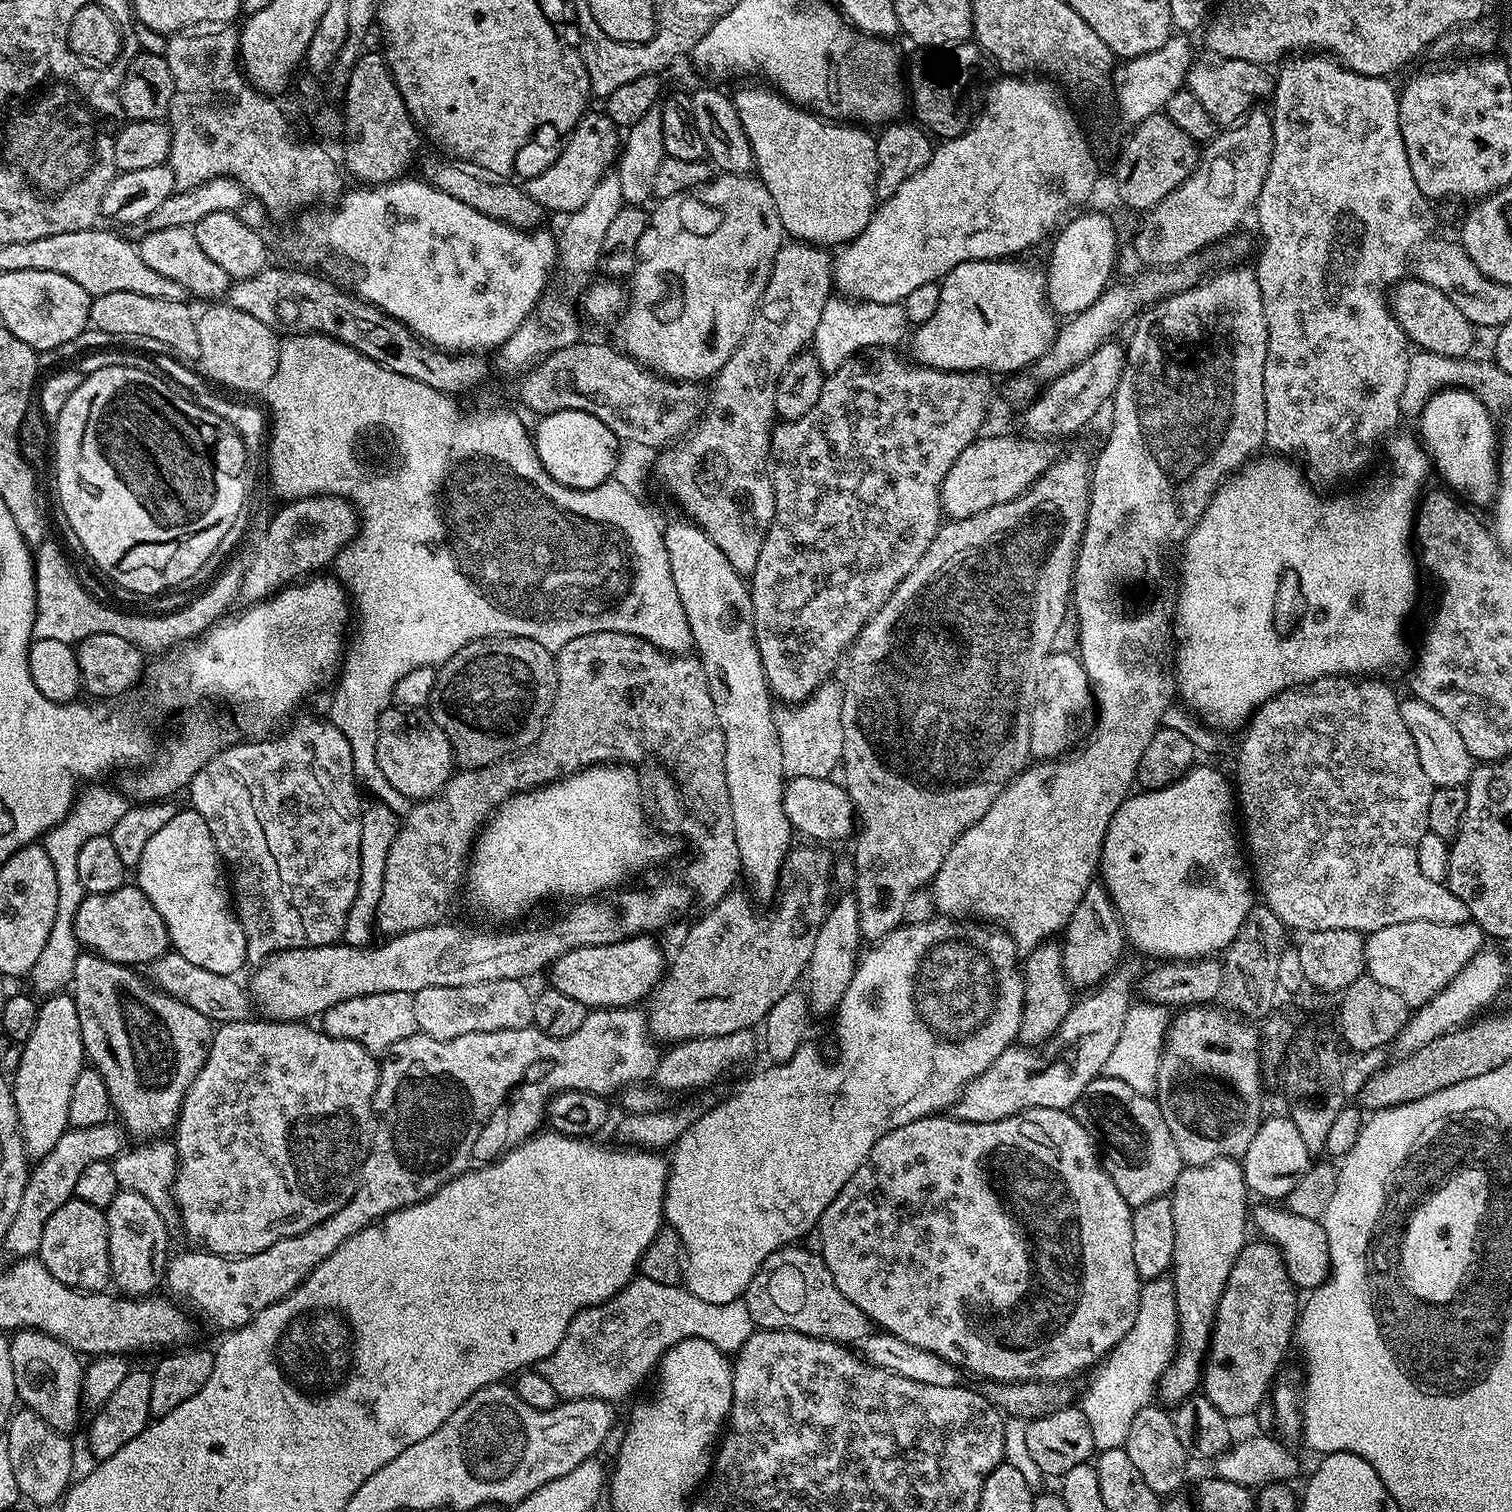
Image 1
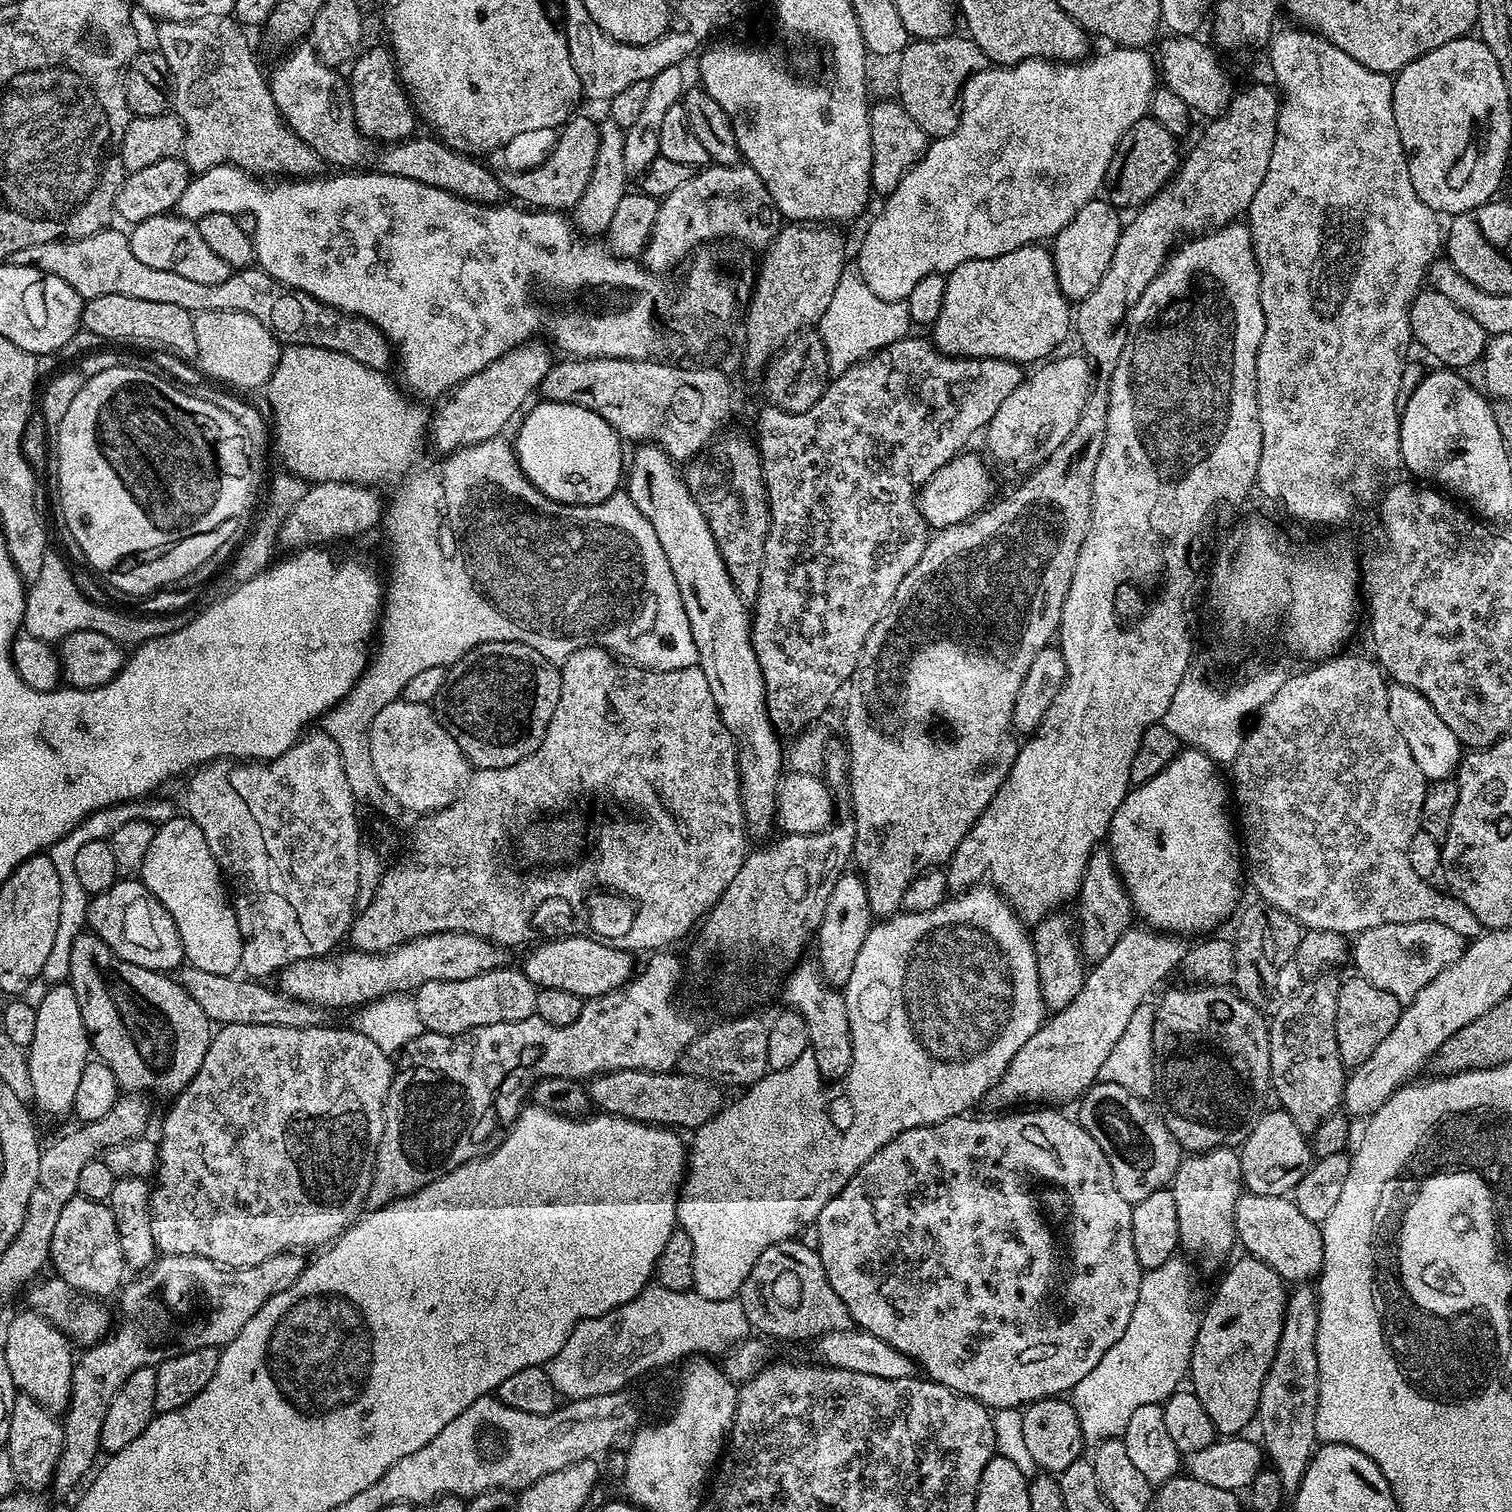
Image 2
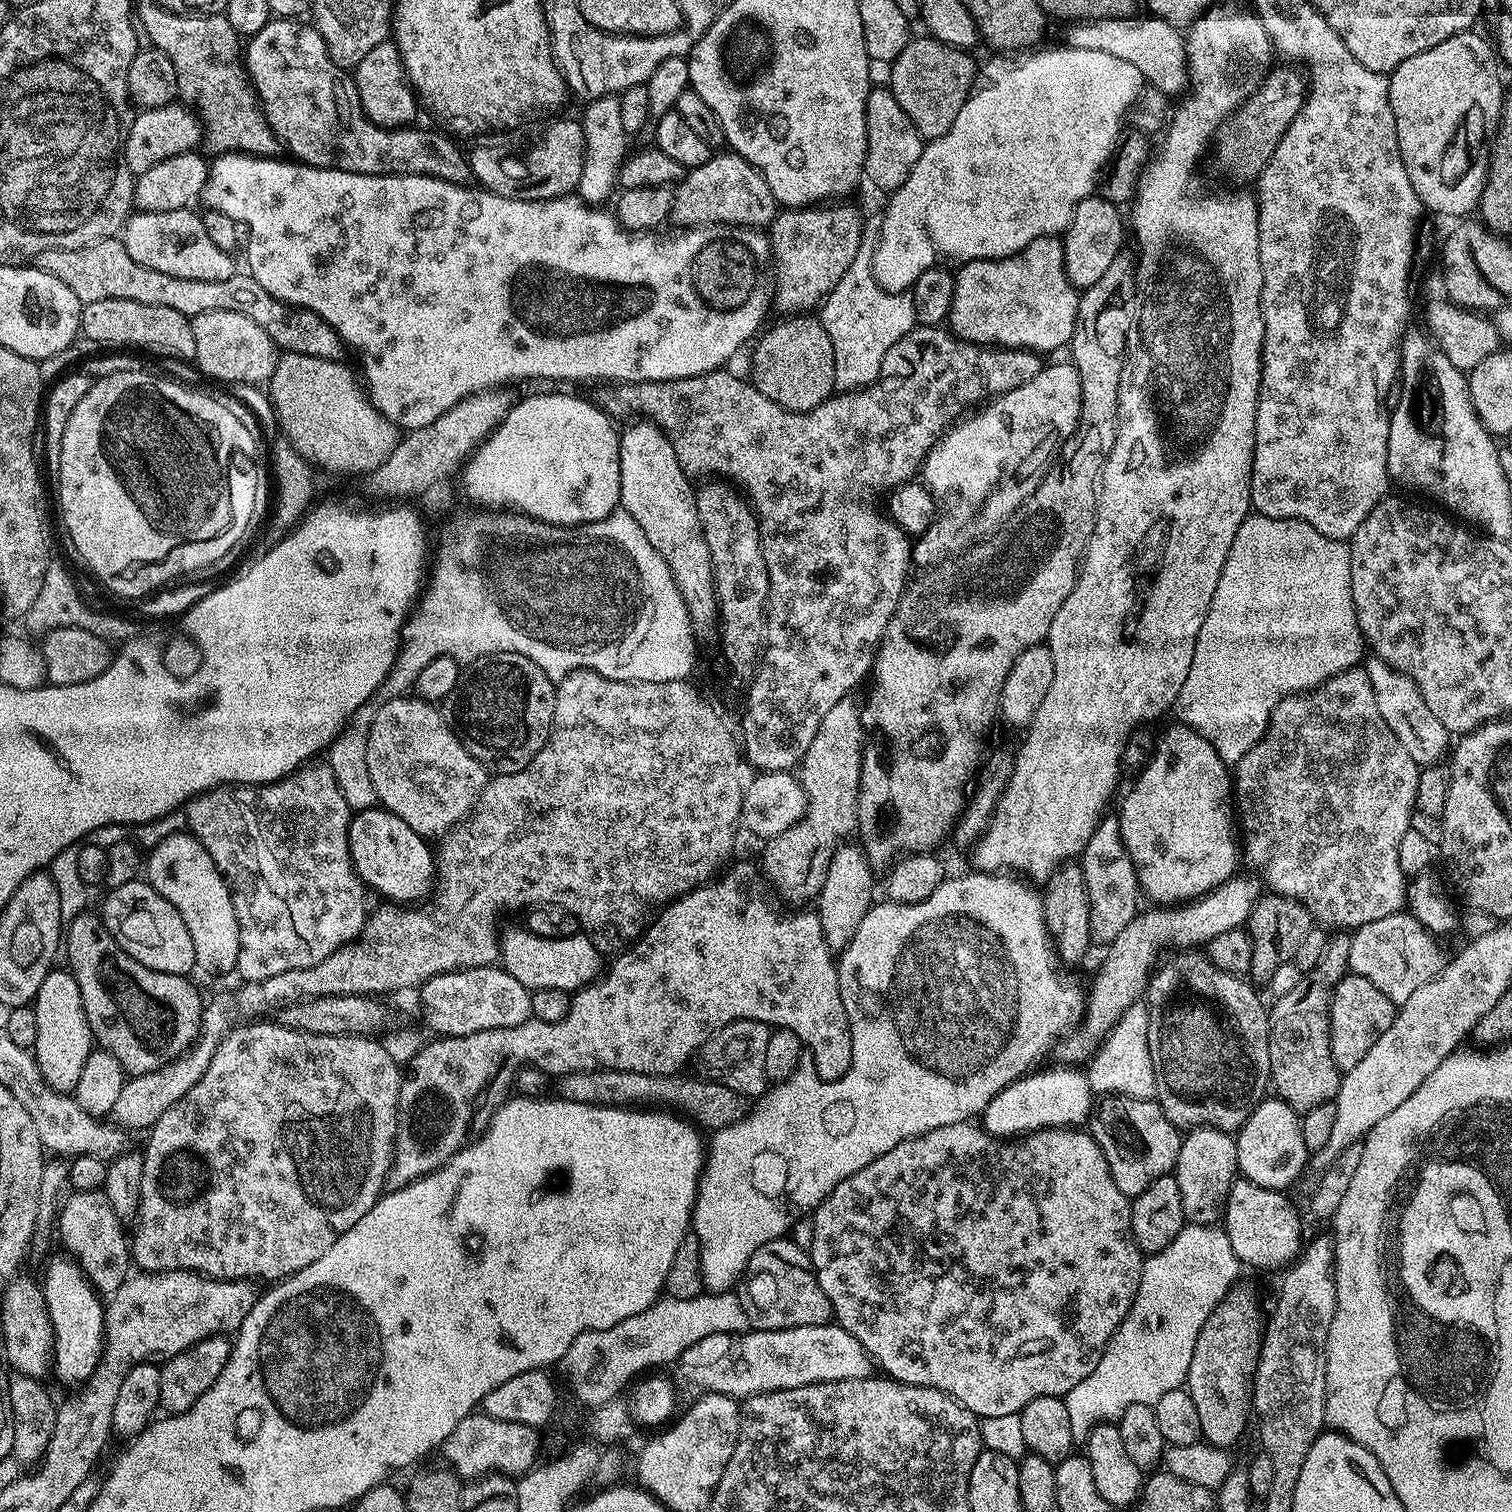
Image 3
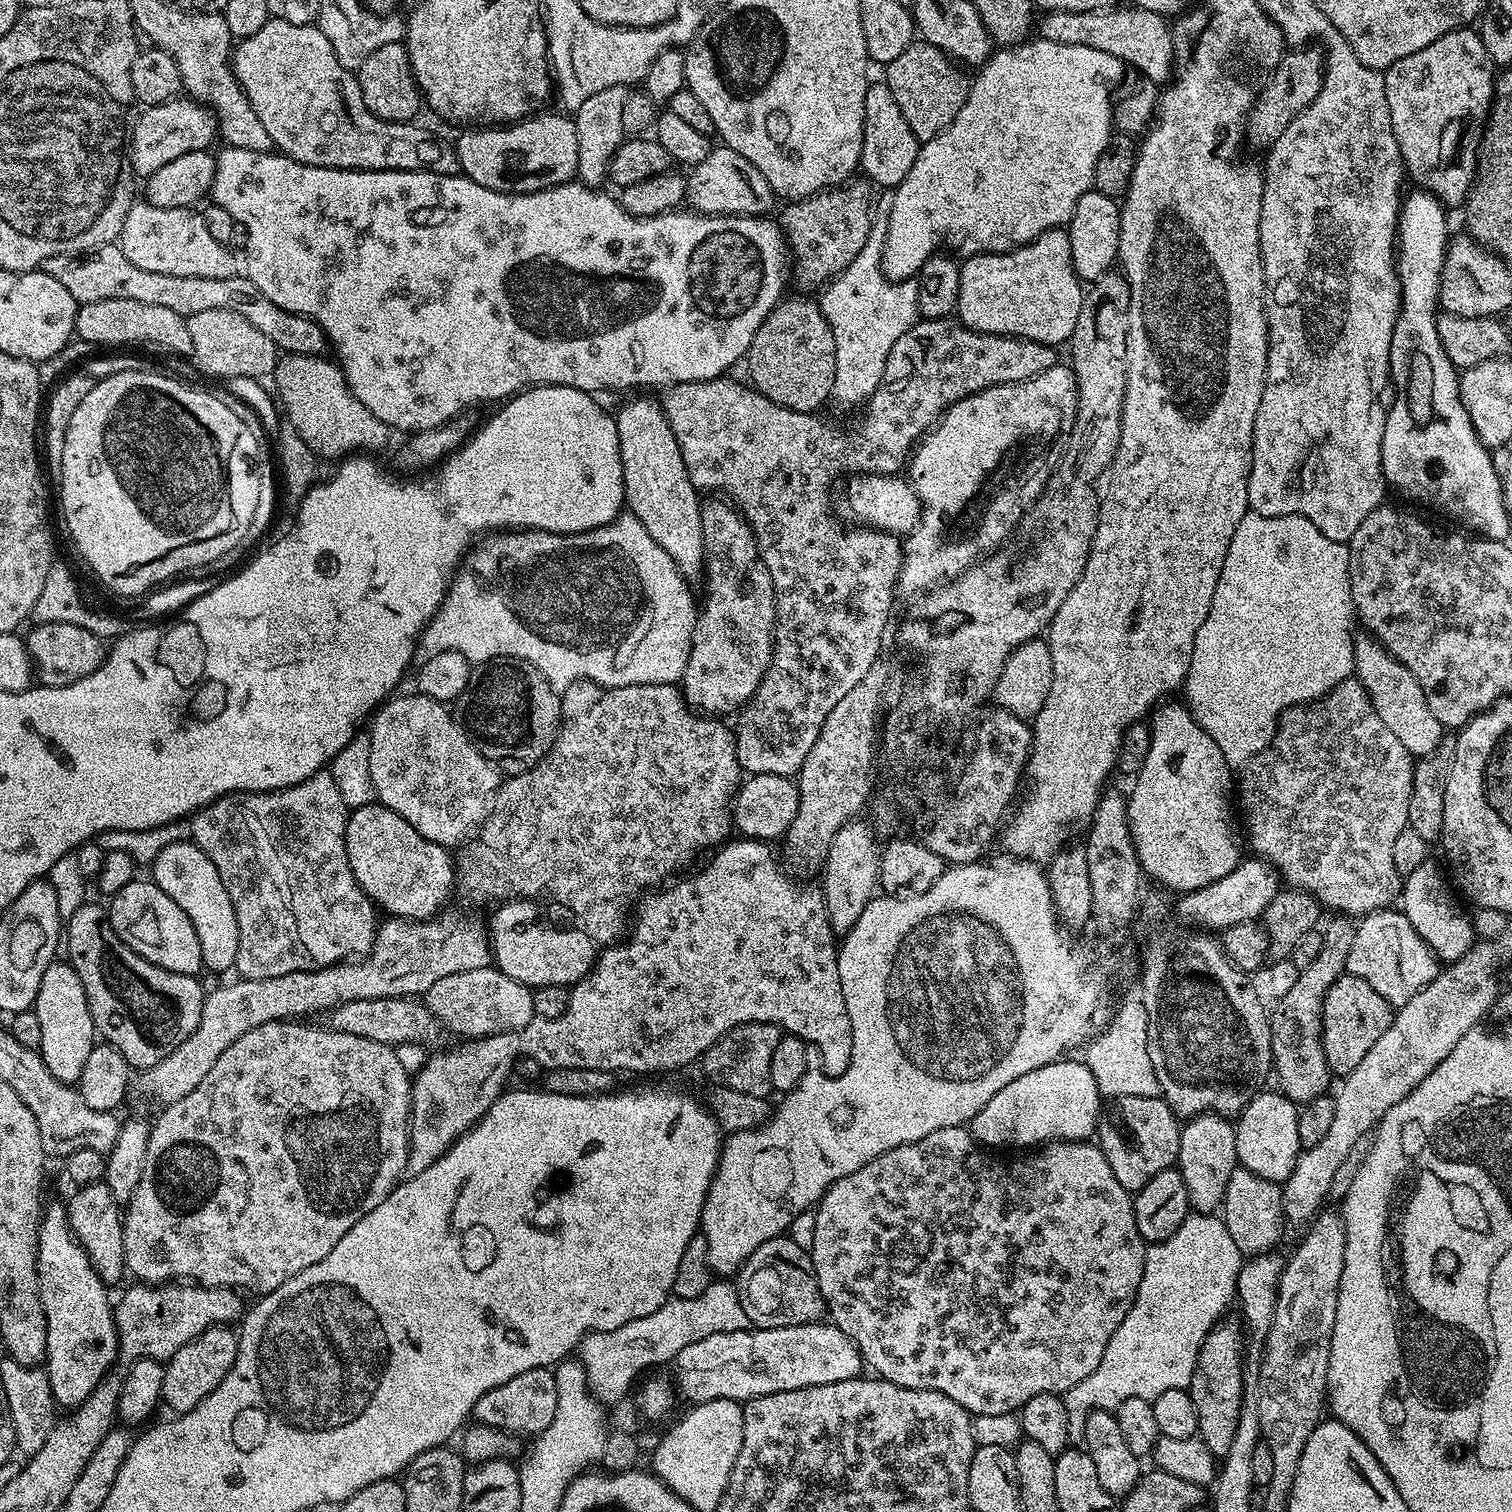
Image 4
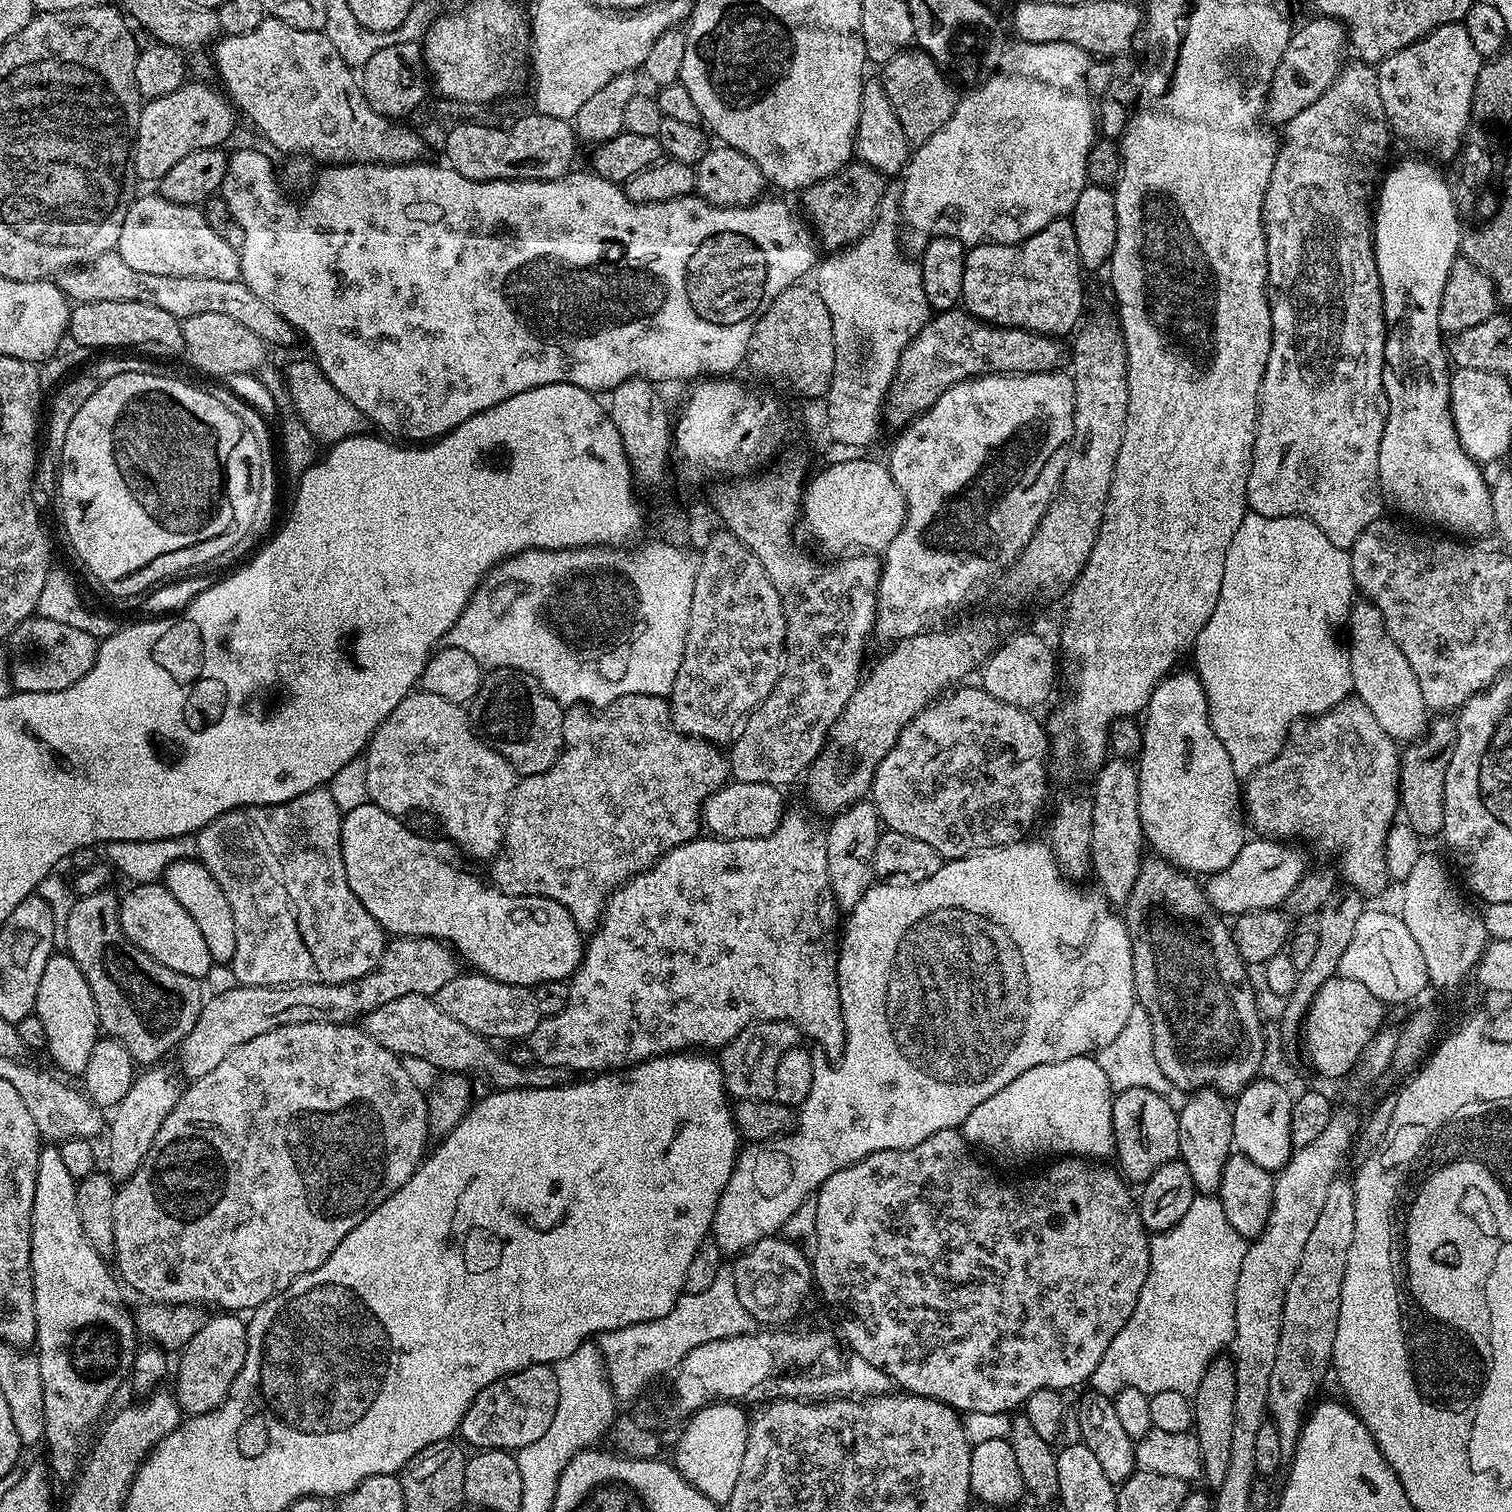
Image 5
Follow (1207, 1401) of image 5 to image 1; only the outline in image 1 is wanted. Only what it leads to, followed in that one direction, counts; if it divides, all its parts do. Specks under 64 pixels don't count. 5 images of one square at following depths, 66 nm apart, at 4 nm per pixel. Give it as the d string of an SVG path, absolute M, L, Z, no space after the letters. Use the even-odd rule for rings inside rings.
M1256 1238L1253 1244L1252 1241L1245 1243L1234 1262L1234 1270L1230 1270L1230 1278L1218 1302L1216 1320L1212 1324L1212 1338L1202 1373L1202 1394L1223 1416L1248 1416L1263 1400L1265 1403L1277 1379L1276 1371L1279 1370L1288 1347L1291 1344L1293 1347L1294 1344L1294 1333L1298 1328L1296 1295L1298 1289L1286 1270L1279 1250L1263 1238Z

